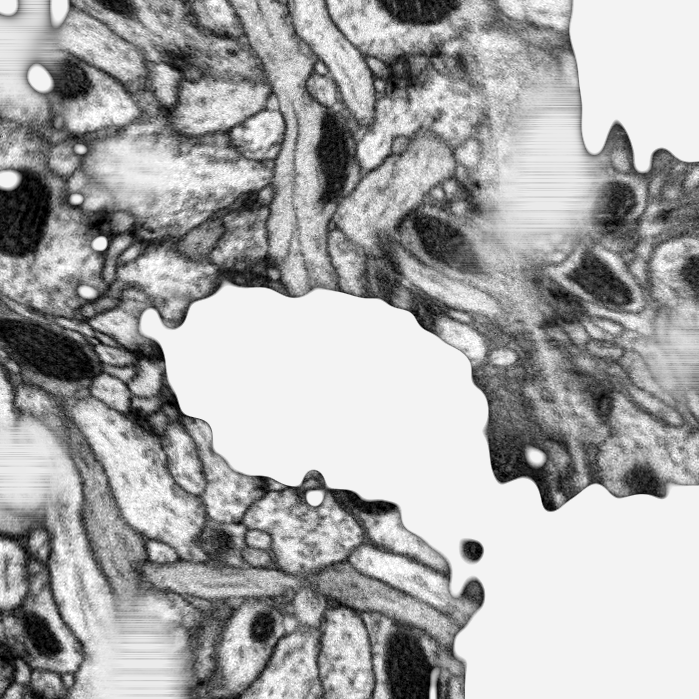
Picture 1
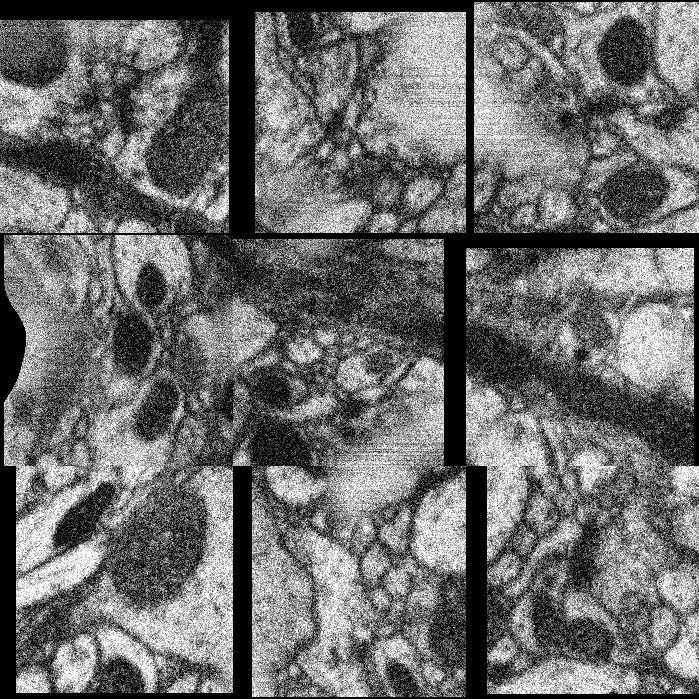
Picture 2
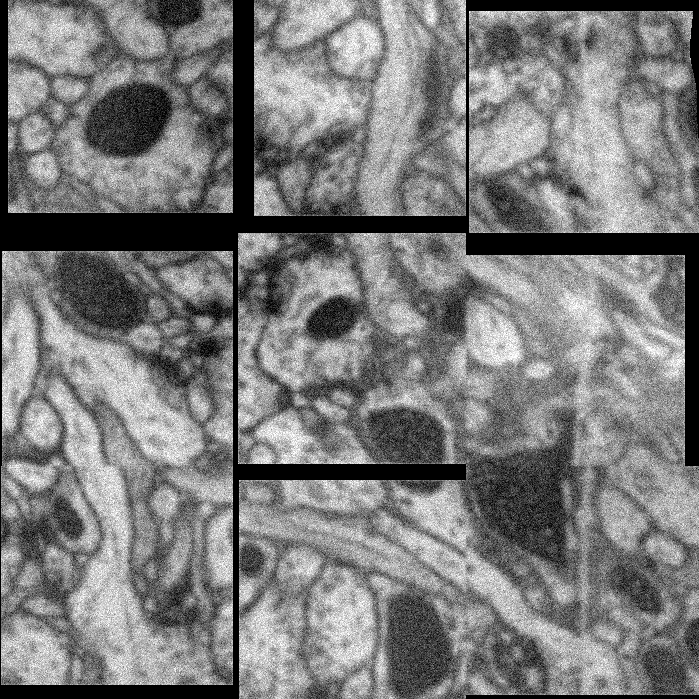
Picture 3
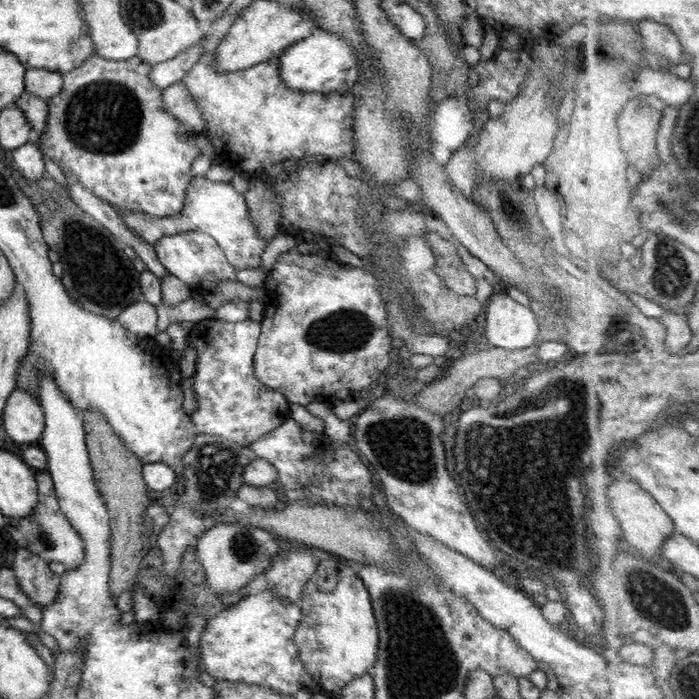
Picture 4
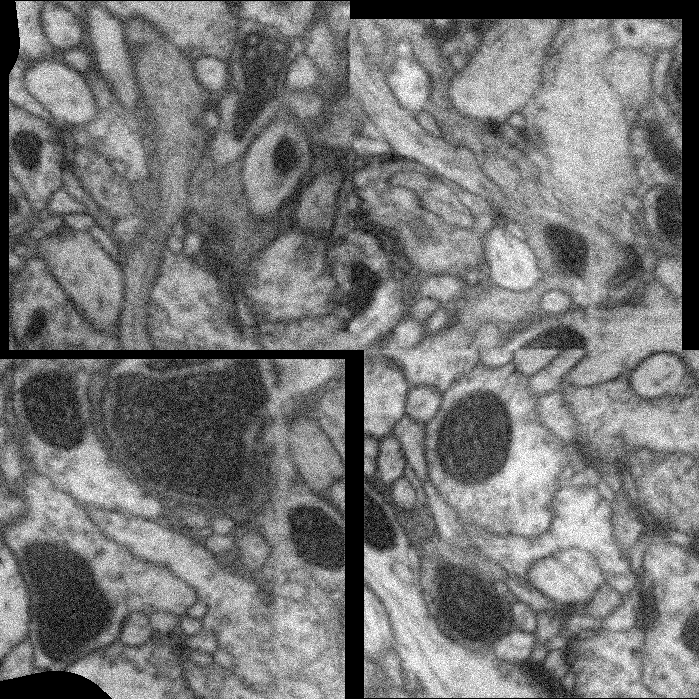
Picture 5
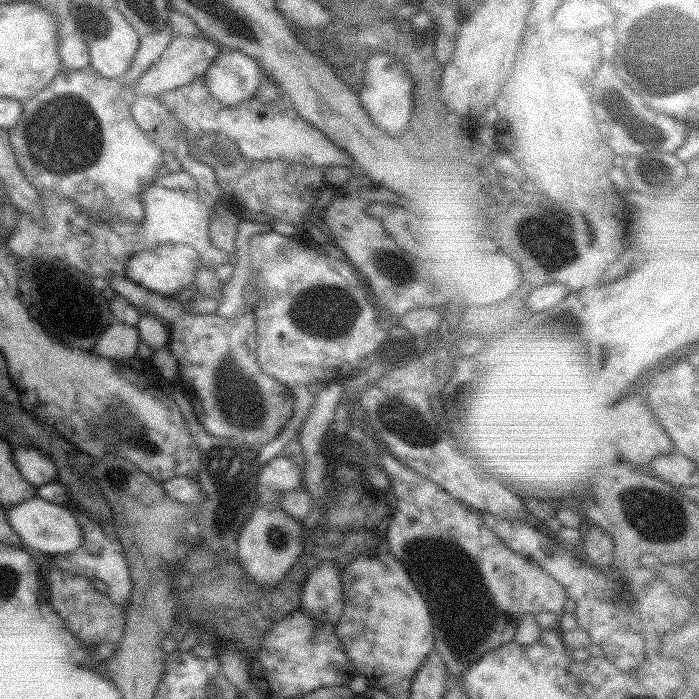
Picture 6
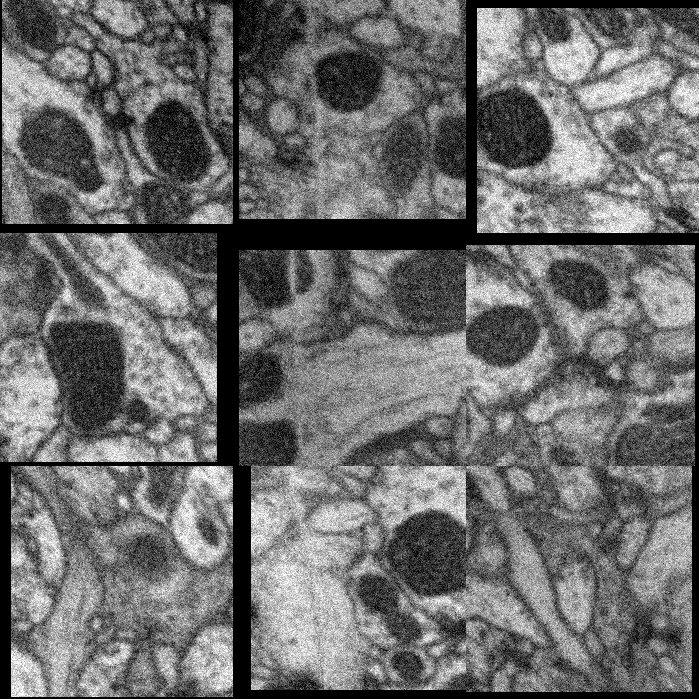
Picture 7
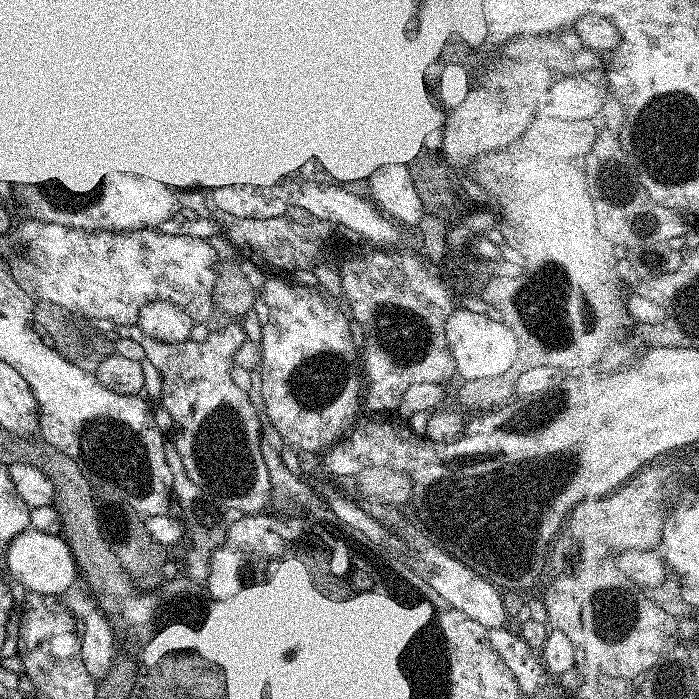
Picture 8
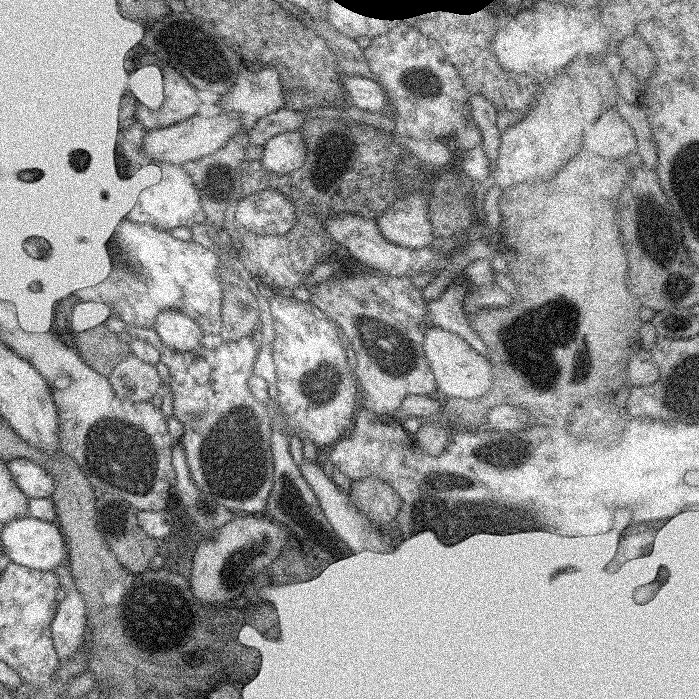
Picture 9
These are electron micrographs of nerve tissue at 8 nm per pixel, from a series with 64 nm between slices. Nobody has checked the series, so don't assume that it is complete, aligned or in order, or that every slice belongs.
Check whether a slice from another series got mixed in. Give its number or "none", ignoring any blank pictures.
2

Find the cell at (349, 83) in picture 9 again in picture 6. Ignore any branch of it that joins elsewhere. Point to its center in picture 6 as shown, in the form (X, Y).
(306, 13)

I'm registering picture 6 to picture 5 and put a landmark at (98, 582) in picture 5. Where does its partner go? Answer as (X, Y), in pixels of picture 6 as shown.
(488, 582)

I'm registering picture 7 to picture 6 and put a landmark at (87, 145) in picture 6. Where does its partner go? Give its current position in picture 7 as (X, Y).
(537, 142)

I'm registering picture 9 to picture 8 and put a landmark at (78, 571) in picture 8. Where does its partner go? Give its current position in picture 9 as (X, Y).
(65, 552)

